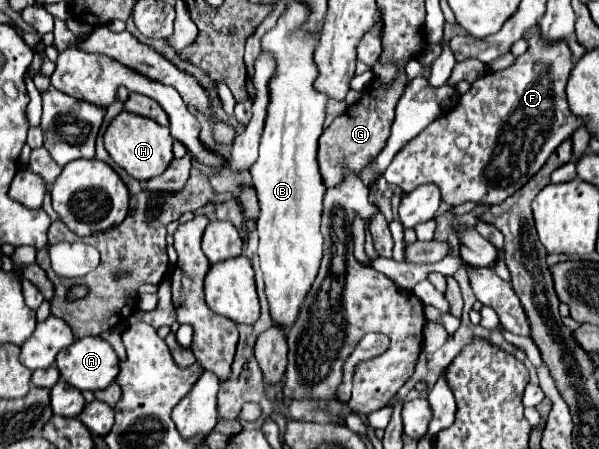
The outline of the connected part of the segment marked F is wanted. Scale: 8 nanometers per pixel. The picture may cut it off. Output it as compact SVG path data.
M539 26L529 28L523 34L523 40L529 42L523 56L517 56L505 70L487 72L477 78L471 84L471 90L459 94L459 100L451 110L441 114L441 118L435 118L421 134L417 134L417 138L409 140L401 152L395 154L383 174L387 182L399 186L407 194L421 184L435 184L447 204L463 204L467 200L479 204L489 204L487 200L491 200L493 204L501 204L539 172L551 152L583 126L583 120L569 110L565 98L565 84L573 68L573 56L567 42L541 42Z

